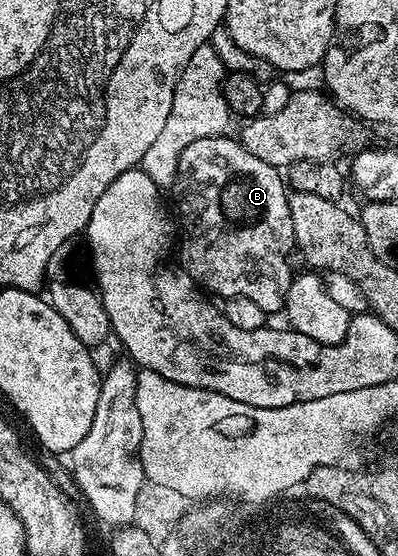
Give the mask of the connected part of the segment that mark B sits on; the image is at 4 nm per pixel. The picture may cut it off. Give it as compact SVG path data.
M229 137L195 140L179 156L178 172L171 187L173 198L177 201L175 214L180 229L181 226L185 229L185 239L179 242L179 266L193 277L202 291L210 295L218 294L221 300L247 297L259 304L268 316L280 315L295 277L289 257L295 254L297 244L295 228L291 228L287 182L278 167L259 160L259 156L247 152L240 140Z

